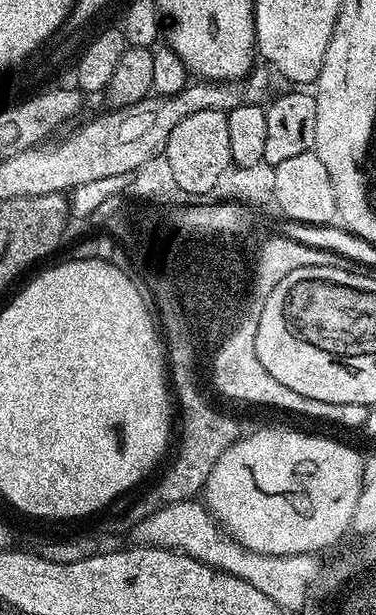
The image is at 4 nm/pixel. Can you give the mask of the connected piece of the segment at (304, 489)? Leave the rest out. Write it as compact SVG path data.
M263 427L252 435L244 434L236 443L231 443L221 457L217 457L217 465L209 473L207 482L201 488L202 498L205 500L207 510L215 516L219 526L227 532L231 538L236 539L240 545L250 551L256 551L262 555L310 555L323 553L326 547L331 547L335 542L342 540L344 527L350 519L352 507L355 505L355 496L359 490L359 454L358 450L346 447L335 439L326 439L323 435L306 435L303 431L290 431L287 427Z

